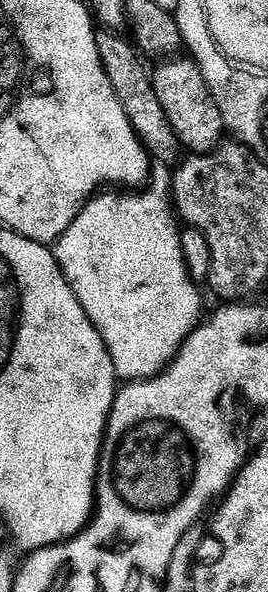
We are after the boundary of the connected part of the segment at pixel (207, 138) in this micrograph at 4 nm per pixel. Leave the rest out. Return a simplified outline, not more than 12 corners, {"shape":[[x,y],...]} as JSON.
{"shape":[[171,59],[151,82],[192,154],[224,140],[223,116],[194,60]]}

